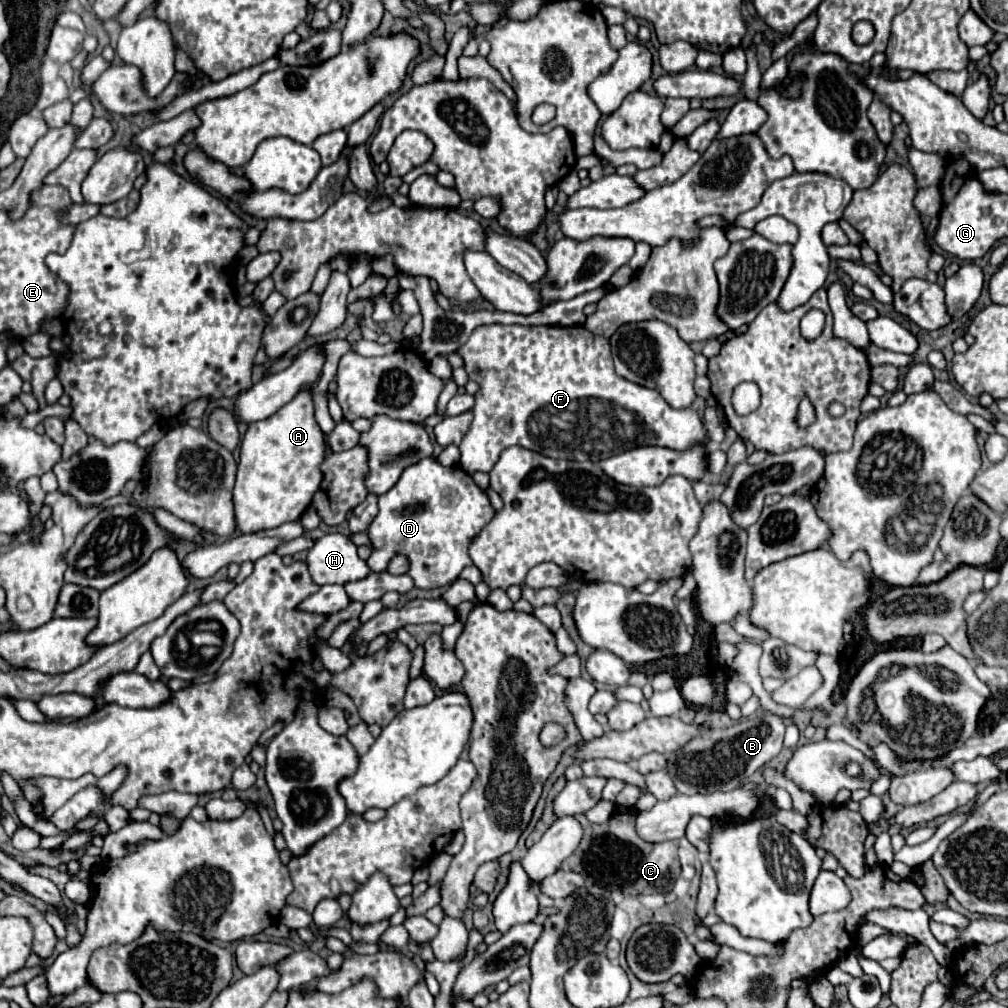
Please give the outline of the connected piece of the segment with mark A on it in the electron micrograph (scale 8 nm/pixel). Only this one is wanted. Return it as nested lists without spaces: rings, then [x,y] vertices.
[[[303,390],[299,392],[289,404],[279,408],[277,414],[259,420],[255,424],[249,424],[247,434],[241,440],[241,462],[237,470],[237,482],[233,490],[233,504],[235,504],[235,518],[237,526],[243,534],[253,534],[259,530],[269,530],[277,528],[285,522],[299,520],[299,516],[305,512],[309,506],[315,490],[319,488],[319,462],[325,458],[325,442],[323,442],[323,432],[319,424],[315,422],[313,414],[313,400],[311,392]]]

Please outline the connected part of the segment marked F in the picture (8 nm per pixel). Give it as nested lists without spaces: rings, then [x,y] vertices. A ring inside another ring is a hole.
[[[479,326],[457,352],[465,360],[469,380],[479,382],[481,386],[475,394],[475,418],[471,430],[459,444],[459,464],[467,474],[491,472],[499,454],[509,446],[523,446],[549,458],[601,462],[607,456],[635,446],[667,446],[673,450],[685,450],[695,442],[707,442],[707,432],[695,410],[671,410],[659,392],[619,378],[613,370],[609,340],[591,334],[587,328]]]

